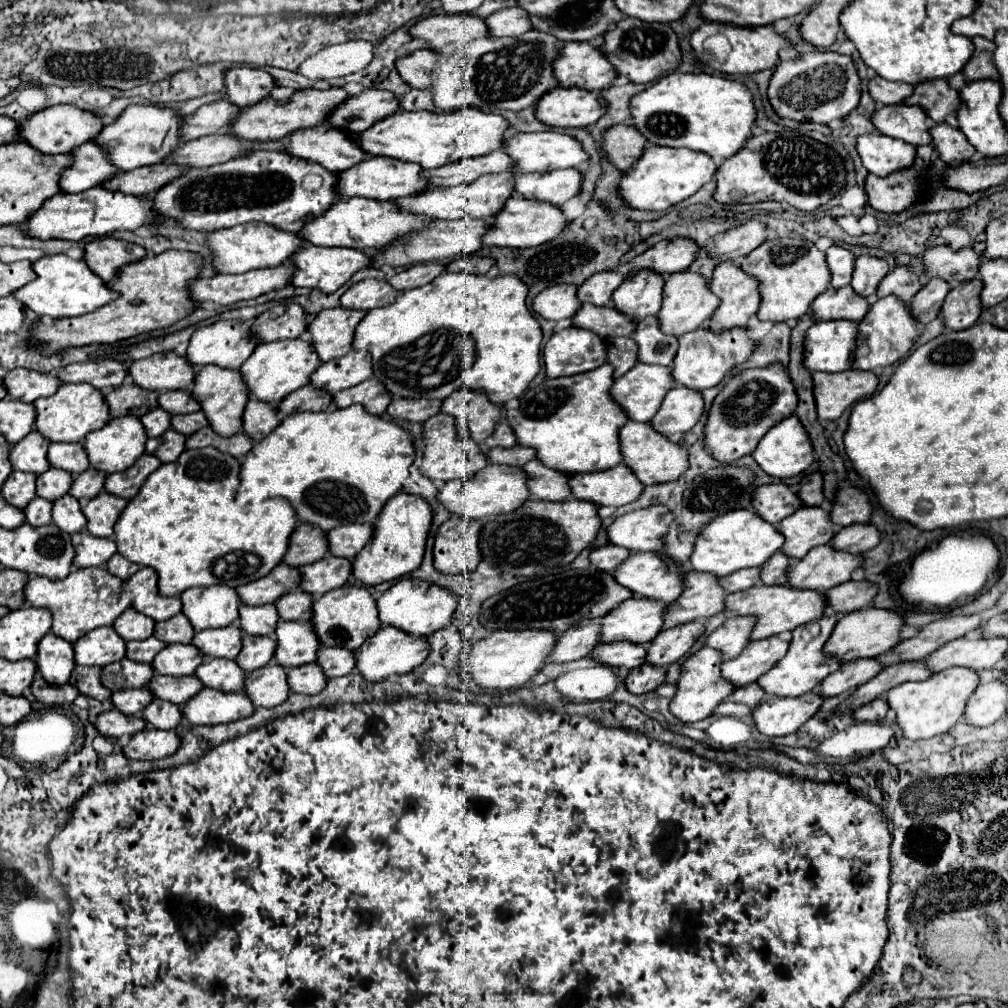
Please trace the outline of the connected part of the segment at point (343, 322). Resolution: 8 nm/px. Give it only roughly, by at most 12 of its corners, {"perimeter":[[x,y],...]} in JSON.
{"perimeter":[[322,310],[306,332],[320,362],[348,354],[366,312]]}

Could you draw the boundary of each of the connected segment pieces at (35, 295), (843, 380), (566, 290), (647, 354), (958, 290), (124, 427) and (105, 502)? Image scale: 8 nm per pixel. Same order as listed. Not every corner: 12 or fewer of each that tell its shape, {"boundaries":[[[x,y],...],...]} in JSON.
{"boundaries":[[[84,260],[34,262],[14,296],[40,316],[82,316],[118,298]],[[850,368],[812,372],[818,420],[872,396],[878,378]],[[576,286],[546,288],[532,308],[546,320],[576,314]],[[654,316],[636,324],[638,362],[670,366],[678,338],[660,332]],[[980,280],[954,286],[940,310],[946,328],[964,330],[982,312]],[[120,416],[90,432],[90,466],[124,472],[144,454],[144,426]],[[108,492],[82,506],[92,536],[112,538],[128,500]]]}

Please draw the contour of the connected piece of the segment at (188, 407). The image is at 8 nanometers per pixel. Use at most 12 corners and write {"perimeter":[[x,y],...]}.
{"perimeter":[[184,390],[160,394],[158,406],[170,414],[200,410]]}

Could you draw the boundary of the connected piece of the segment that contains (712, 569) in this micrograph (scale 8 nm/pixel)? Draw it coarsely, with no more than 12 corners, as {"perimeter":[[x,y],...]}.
{"perimeter":[[752,510],[712,518],[690,556],[696,572],[762,566],[784,544]]}

